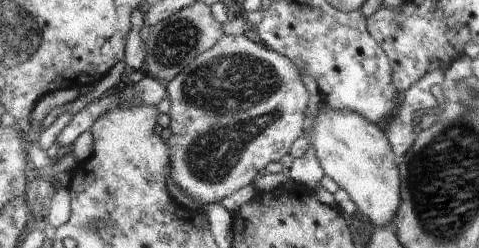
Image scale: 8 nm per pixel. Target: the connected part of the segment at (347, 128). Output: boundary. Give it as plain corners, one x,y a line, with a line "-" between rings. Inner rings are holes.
327,106
324,110
319,108
310,136
325,175
347,191
359,213
377,228
393,225
400,204
400,175
398,159
384,129
369,123
358,113
335,111

